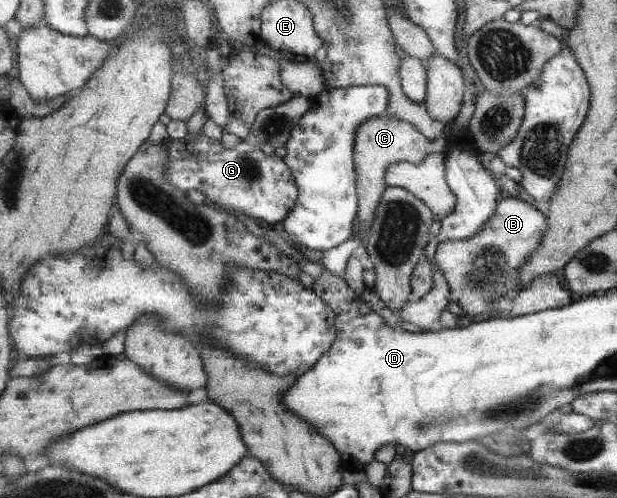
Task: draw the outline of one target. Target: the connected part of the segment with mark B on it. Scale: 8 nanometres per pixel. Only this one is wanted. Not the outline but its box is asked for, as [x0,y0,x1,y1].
[434,197,547,318]

